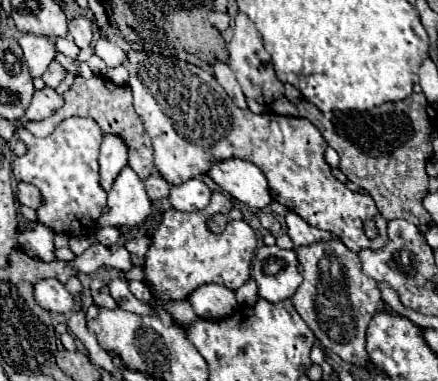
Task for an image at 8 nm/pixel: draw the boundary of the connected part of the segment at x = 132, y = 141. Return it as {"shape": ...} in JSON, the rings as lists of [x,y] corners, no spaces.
{"shape":[[[92,75],[90,79],[84,77],[74,77],[72,87],[62,95],[64,97],[64,105],[46,121],[40,123],[30,123],[24,125],[32,135],[36,137],[48,137],[54,127],[68,119],[68,117],[90,117],[98,123],[98,127],[102,129],[102,133],[112,133],[122,137],[122,141],[128,145],[128,165],[140,175],[140,179],[146,179],[154,173],[154,157],[152,157],[152,141],[148,137],[148,133],[144,133],[144,125],[140,125],[140,117],[136,117],[136,111],[132,107],[132,91],[128,85],[114,85],[110,79],[100,77],[100,75]]]}

